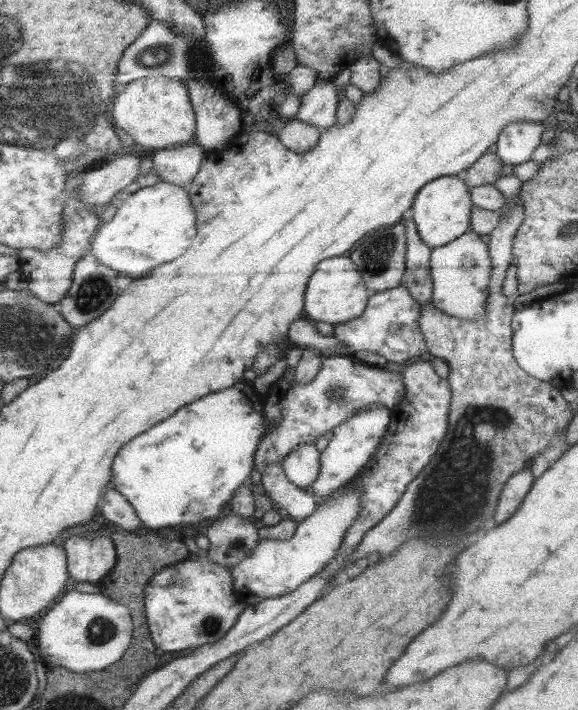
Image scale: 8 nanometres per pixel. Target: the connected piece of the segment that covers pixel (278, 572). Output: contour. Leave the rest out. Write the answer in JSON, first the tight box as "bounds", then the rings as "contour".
{"bounds":[230,486,360,606],"contour":[[[350,486],[338,498],[324,500],[324,504],[314,510],[314,514],[299,521],[294,535],[289,540],[259,540],[248,553],[248,557],[238,561],[230,570],[238,602],[250,606],[266,598],[287,595],[317,575],[338,553],[346,529],[352,525],[354,518],[358,517],[358,509],[360,490]]]}

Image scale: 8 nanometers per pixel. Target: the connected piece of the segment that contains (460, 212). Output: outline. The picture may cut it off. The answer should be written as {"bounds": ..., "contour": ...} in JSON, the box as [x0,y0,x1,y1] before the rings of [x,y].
{"bounds":[409,175,473,249],"contour":[[[461,175],[435,178],[416,193],[409,215],[416,224],[416,230],[431,249],[446,246],[449,242],[462,236],[470,228],[470,211],[473,202],[469,187]]]}

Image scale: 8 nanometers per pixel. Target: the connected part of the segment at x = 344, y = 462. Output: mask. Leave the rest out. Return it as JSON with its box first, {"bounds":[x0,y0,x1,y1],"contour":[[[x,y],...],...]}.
{"bounds":[308,407,391,497],"contour":[[[372,407],[365,411],[354,413],[342,423],[334,427],[334,433],[326,448],[320,452],[320,473],[308,491],[317,497],[328,497],[338,487],[348,484],[370,462],[378,443],[382,441],[386,427],[390,424],[391,410],[388,407]]]}

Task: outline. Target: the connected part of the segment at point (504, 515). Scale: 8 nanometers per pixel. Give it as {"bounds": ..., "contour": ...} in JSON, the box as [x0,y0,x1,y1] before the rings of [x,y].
{"bounds":[494,467,535,524],"contour":[[[527,467],[524,470],[514,474],[502,488],[502,494],[498,498],[498,510],[494,514],[494,520],[498,524],[506,522],[518,510],[526,494],[530,490],[532,483],[535,482],[532,472]]]}

